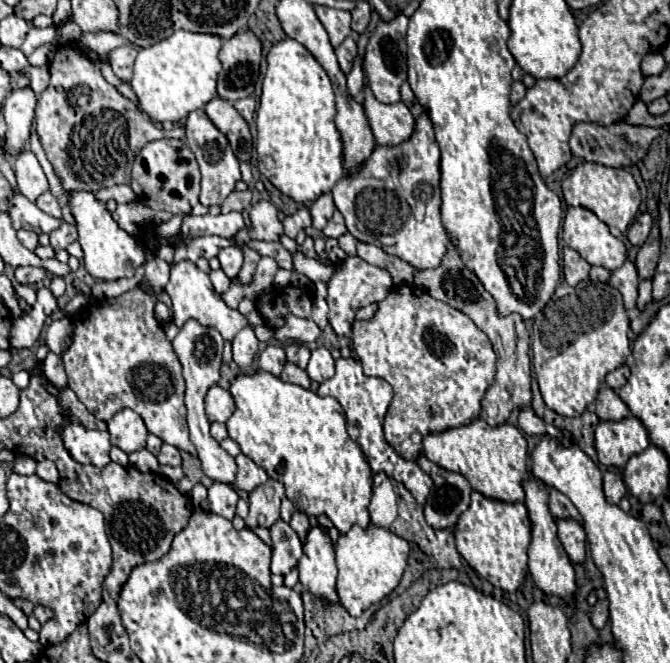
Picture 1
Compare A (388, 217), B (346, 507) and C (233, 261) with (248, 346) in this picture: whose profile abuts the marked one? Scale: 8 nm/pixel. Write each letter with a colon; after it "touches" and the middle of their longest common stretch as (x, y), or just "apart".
A: apart
B: touches (249, 375)
C: apart

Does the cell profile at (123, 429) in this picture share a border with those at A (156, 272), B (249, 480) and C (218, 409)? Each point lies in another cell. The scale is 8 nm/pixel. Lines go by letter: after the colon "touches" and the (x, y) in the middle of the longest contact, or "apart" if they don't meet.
A: touches (136, 413)
B: apart
C: apart

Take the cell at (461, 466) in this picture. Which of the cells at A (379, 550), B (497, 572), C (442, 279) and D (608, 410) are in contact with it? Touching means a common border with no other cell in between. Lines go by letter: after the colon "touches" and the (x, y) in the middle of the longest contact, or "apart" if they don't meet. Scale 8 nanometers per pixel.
A: apart
B: touches (496, 499)
C: touches (491, 425)
D: apart

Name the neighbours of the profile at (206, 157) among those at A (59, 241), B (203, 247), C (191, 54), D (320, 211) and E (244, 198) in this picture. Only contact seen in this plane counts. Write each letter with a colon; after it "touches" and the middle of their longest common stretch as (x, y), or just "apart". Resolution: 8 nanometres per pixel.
A: apart
B: apart
C: touches (193, 111)
D: apart
E: touches (226, 196)

